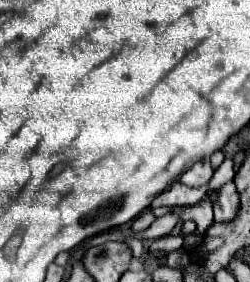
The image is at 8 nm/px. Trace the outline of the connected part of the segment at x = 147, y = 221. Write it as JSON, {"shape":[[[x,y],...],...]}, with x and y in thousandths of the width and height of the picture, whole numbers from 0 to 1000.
{"shape":[[[580,748],[580,755],[564,755],[548,777],[532,777],[524,812],[532,812],[532,819],[572,819],[572,812],[588,812],[612,784],[620,784],[620,770],[612,770],[596,748]]]}

